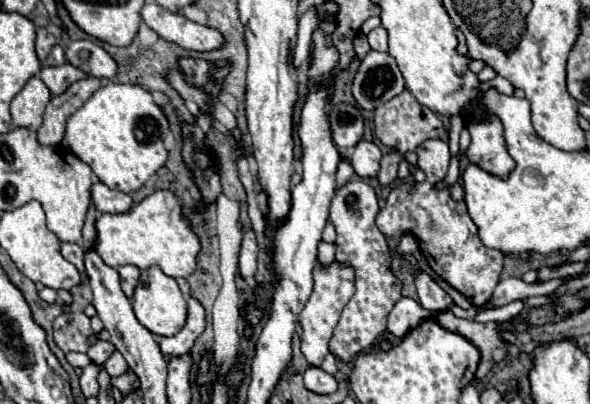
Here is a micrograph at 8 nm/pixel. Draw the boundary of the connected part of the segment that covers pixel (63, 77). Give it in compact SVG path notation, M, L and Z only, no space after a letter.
M63 64L63 66L41 66L39 70L39 78L47 84L47 88L51 90L53 96L61 94L69 84L87 78L85 72L81 72L79 68L73 68L71 64Z

